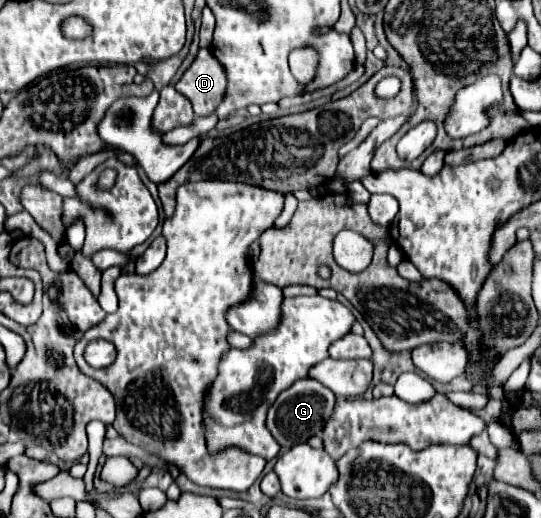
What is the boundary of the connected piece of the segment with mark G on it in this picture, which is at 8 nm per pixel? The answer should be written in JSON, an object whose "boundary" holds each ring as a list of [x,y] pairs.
{"boundary":[[[310,378],[296,380],[270,406],[268,416],[266,416],[266,428],[270,430],[270,434],[276,438],[276,442],[282,448],[292,448],[322,430],[324,422],[330,418],[334,410],[334,398],[336,396],[316,380],[310,380]]]}

